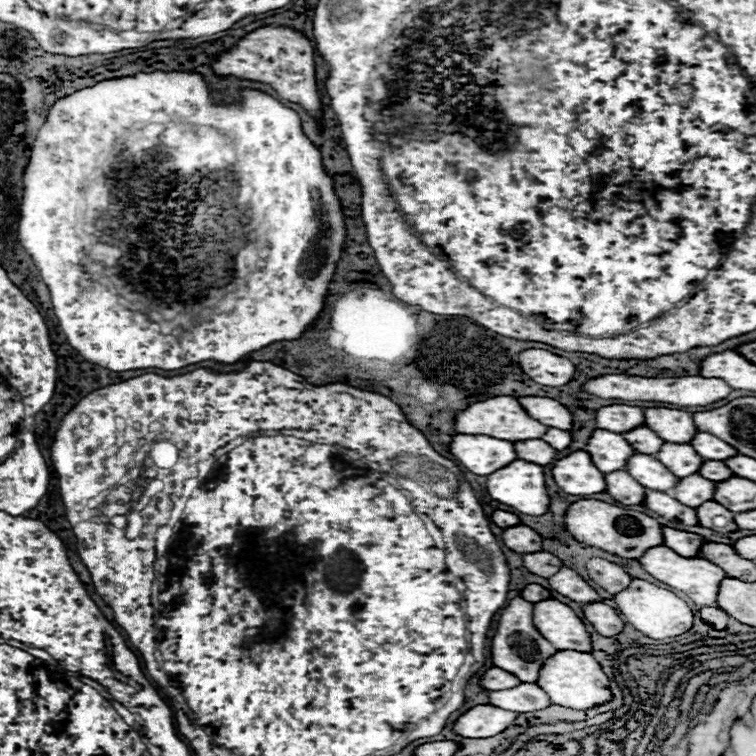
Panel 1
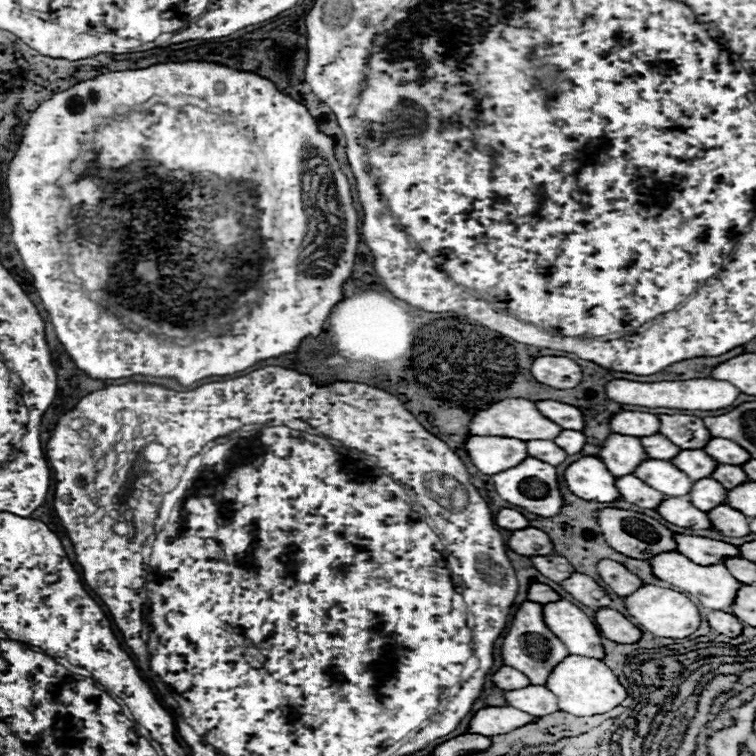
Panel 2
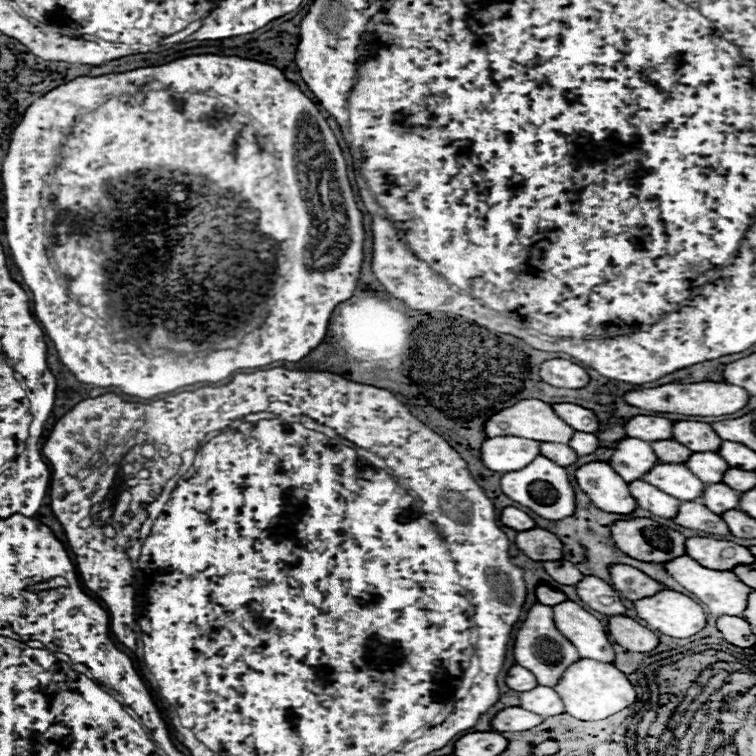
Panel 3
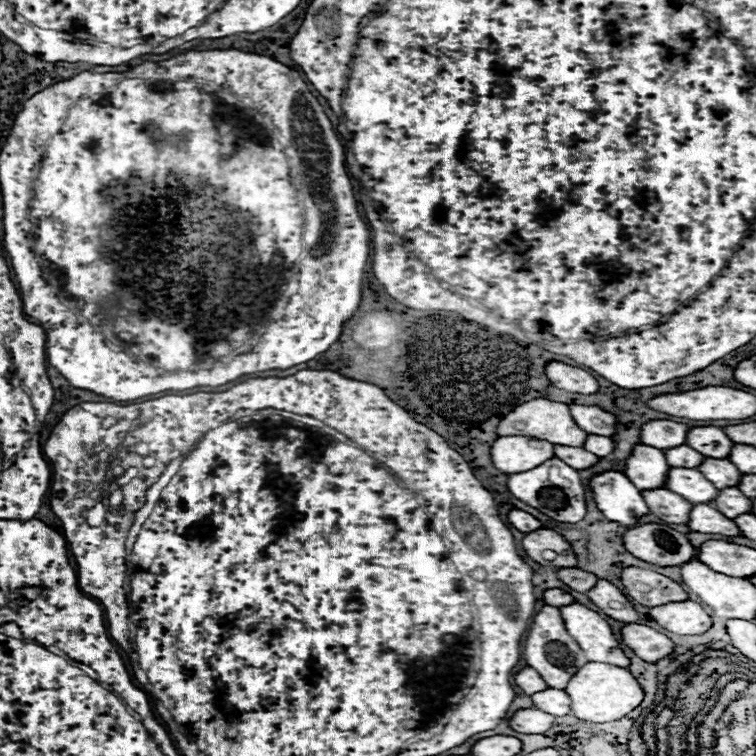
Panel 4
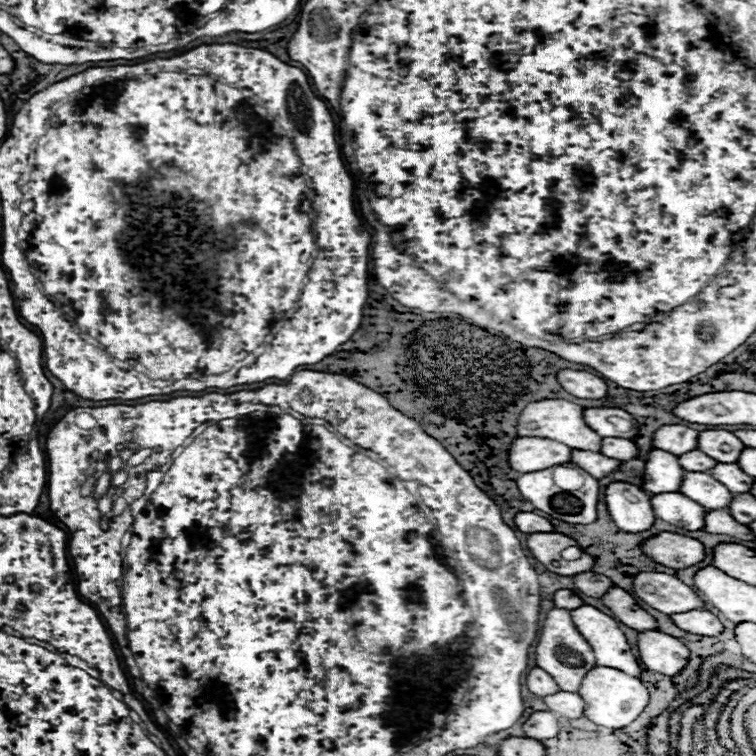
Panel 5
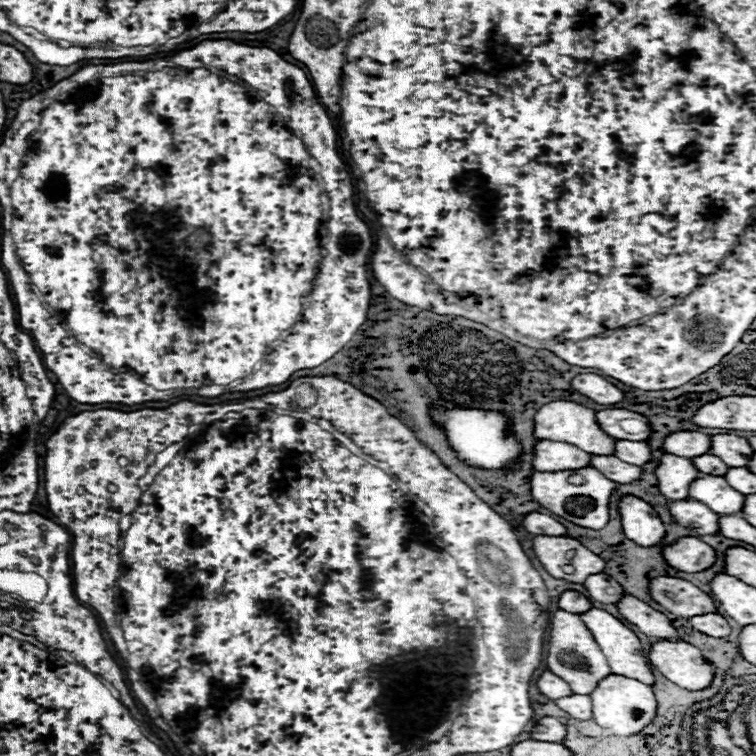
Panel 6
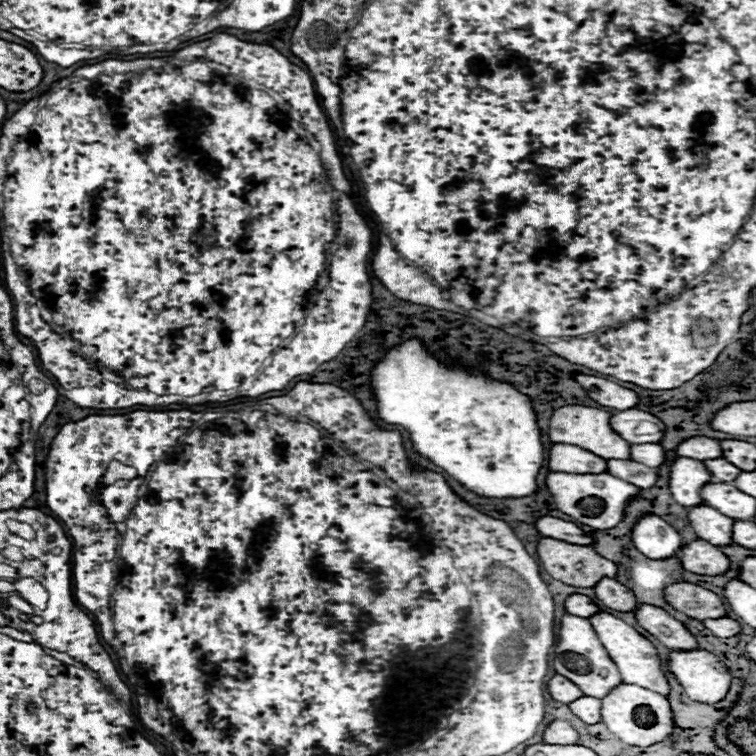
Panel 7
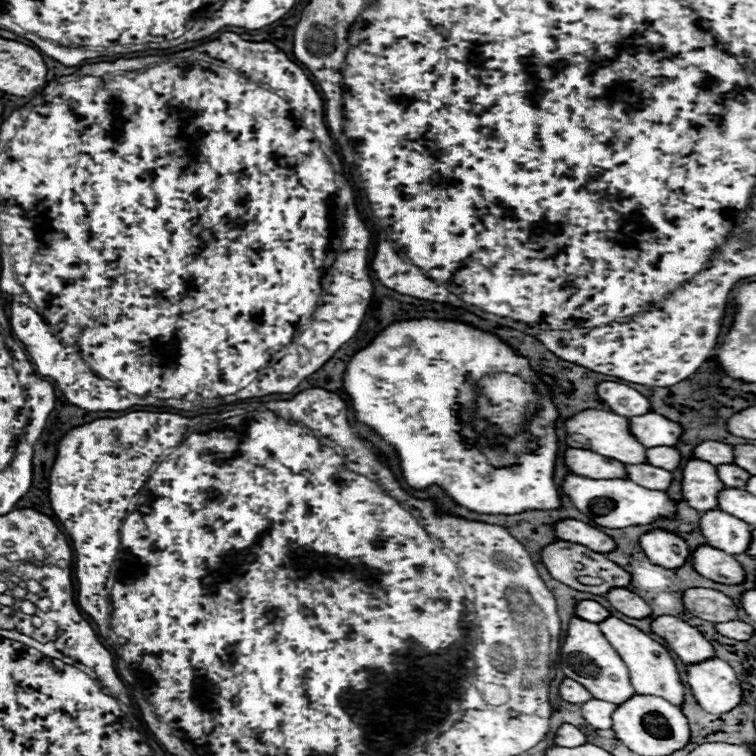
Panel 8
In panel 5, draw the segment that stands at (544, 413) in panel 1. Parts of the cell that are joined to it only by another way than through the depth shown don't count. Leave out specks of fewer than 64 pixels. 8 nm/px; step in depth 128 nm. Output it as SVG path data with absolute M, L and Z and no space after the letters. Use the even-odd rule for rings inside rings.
M586 408L586 424L602 438L636 438L638 424L632 414L622 408Z

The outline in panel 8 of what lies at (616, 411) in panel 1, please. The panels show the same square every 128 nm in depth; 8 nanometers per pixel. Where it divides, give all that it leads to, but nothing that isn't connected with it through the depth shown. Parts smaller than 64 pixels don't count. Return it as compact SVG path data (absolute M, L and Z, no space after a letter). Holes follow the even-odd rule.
M702 442L694 450L694 458L710 462L714 466L734 464L734 448L722 442Z

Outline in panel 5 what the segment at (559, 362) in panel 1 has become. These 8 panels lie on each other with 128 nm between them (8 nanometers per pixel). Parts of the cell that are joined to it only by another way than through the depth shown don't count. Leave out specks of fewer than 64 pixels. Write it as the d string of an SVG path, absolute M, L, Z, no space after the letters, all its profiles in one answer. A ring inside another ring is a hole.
M562 370L558 374L558 380L562 388L576 396L576 398L588 398L588 400L598 400L608 396L608 386L604 378L594 376L590 372L580 372L580 370Z

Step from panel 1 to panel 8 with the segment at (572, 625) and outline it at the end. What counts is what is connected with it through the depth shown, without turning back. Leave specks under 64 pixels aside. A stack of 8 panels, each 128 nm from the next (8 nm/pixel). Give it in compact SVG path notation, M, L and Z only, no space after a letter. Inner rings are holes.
M610 616L606 622L598 624L602 634L608 638L608 642L614 646L614 650L618 650L620 658L626 662L628 670L630 670L630 678L632 678L632 686L638 694L650 694L650 696L660 696L676 706L682 706L684 702L684 684L680 680L678 668L670 656L670 652L654 642L650 636L646 636L644 632L640 632L638 628L622 622L620 618Z

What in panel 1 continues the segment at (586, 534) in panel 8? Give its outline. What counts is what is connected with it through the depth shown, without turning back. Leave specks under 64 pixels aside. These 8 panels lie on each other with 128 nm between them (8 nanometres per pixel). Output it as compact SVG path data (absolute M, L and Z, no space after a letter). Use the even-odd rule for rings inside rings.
M494 510L492 514L492 522L500 528L510 528L510 526L518 526L520 524L520 518L512 512L506 512L506 510Z

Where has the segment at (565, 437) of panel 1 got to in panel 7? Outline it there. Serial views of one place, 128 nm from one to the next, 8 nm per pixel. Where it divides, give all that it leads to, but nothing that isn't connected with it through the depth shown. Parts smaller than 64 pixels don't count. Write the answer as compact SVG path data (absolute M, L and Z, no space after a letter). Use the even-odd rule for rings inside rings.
M646 444L646 446L632 446L632 460L642 462L644 466L660 468L664 464L664 448L660 444Z

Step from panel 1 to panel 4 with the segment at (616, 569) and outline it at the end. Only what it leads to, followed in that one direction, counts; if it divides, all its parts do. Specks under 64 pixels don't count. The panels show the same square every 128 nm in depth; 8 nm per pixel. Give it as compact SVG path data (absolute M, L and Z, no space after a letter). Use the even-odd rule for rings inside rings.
M626 568L622 572L626 594L642 606L662 606L666 602L686 602L688 594L682 584L652 570Z

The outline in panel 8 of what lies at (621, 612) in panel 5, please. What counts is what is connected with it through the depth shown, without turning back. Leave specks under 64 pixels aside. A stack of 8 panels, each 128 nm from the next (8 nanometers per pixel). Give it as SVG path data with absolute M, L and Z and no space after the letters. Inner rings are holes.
M658 616L652 620L652 630L670 644L670 650L678 654L684 664L700 664L716 656L714 646L684 620Z

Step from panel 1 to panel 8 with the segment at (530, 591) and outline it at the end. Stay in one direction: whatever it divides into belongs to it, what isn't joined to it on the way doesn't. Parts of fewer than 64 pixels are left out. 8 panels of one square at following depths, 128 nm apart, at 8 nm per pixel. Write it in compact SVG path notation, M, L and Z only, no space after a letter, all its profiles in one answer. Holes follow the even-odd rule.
M582 600L576 606L576 616L582 618L582 620L586 620L586 622L600 624L606 618L610 618L610 612L604 606L600 606L598 602L594 602L594 600Z

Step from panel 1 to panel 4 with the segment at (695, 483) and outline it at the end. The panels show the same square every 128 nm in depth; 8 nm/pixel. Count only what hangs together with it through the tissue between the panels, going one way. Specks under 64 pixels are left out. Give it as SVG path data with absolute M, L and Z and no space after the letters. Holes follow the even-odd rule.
M720 490L718 492L718 502L714 506L728 518L736 518L740 514L750 514L752 512L752 498L744 496L740 490Z

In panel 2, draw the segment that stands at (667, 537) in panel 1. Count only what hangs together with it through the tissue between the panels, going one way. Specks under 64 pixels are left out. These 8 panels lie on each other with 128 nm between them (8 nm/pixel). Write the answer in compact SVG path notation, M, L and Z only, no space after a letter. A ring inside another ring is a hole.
M676 534L676 544L678 552L690 558L696 564L702 566L712 566L724 562L724 558L736 558L742 556L738 546L704 538L704 536L688 536L688 534Z

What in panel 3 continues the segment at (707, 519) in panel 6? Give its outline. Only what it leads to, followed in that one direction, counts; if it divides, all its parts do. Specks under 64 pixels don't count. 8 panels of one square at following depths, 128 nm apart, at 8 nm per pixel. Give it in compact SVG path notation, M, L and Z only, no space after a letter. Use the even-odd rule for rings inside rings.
M636 480L630 482L630 494L634 494L634 498L638 500L638 506L644 510L650 510L652 514L672 520L678 514L678 506L680 502L670 494L664 494L662 490L656 490L654 486L650 486L644 480Z

